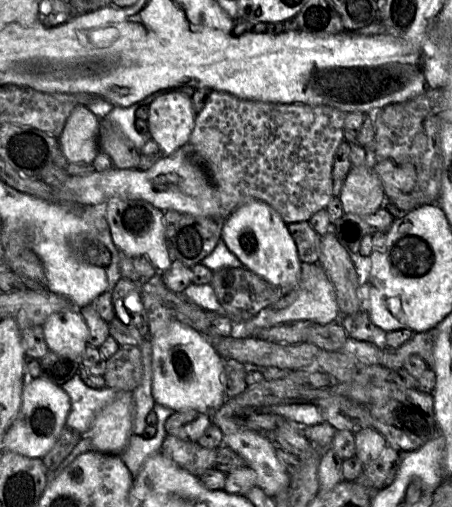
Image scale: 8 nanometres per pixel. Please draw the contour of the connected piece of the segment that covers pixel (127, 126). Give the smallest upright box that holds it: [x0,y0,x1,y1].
[105,91,160,151]

